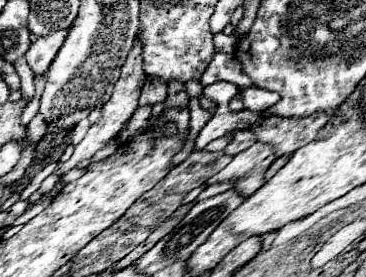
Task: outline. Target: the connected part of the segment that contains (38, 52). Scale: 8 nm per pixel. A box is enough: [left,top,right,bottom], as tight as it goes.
[25,30,67,76]

